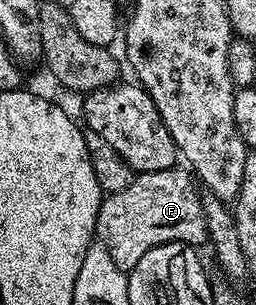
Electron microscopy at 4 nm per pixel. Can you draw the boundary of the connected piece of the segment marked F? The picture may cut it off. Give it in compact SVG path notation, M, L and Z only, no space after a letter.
M186 168L135 173L128 188L103 197L96 238L121 270L127 272L134 270L143 256L157 246L185 242L187 246L201 247L201 242L205 243L208 235L199 183Z

